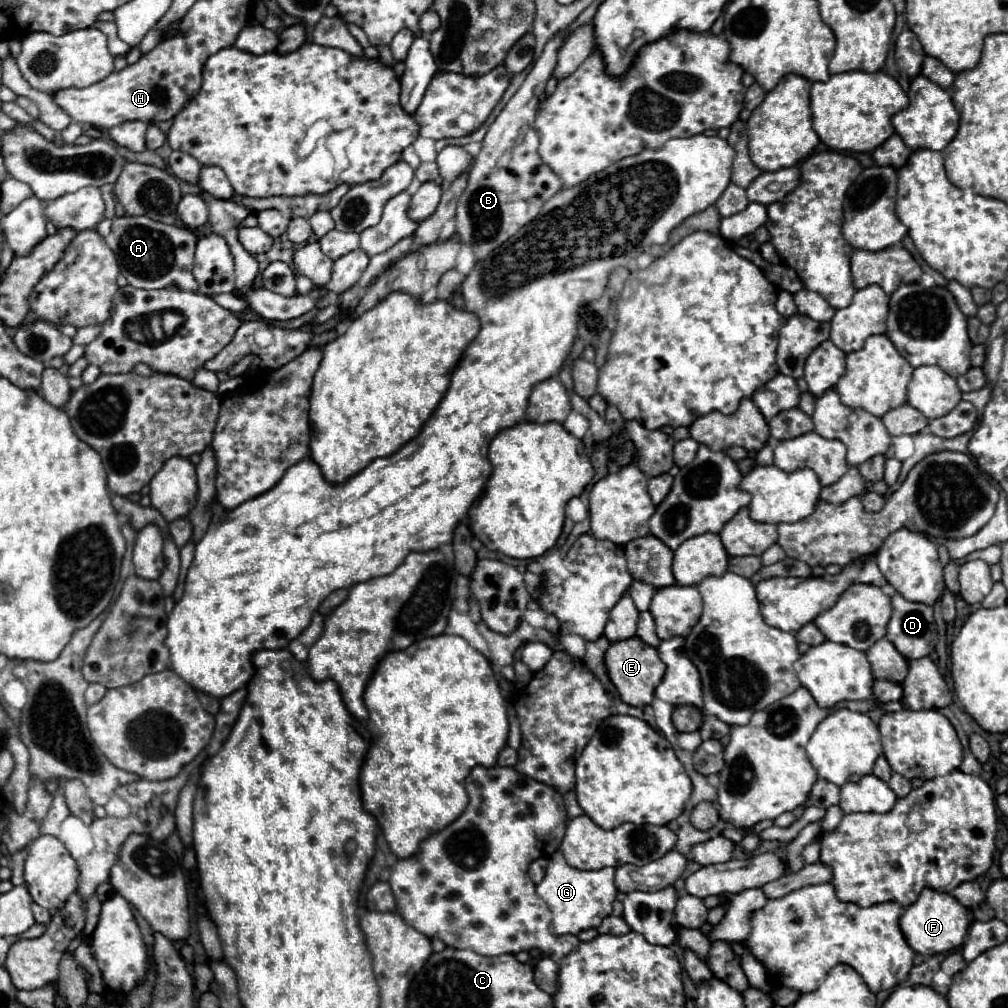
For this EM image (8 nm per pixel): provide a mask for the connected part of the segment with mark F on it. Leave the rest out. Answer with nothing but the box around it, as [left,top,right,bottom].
[900,888,970,956]

